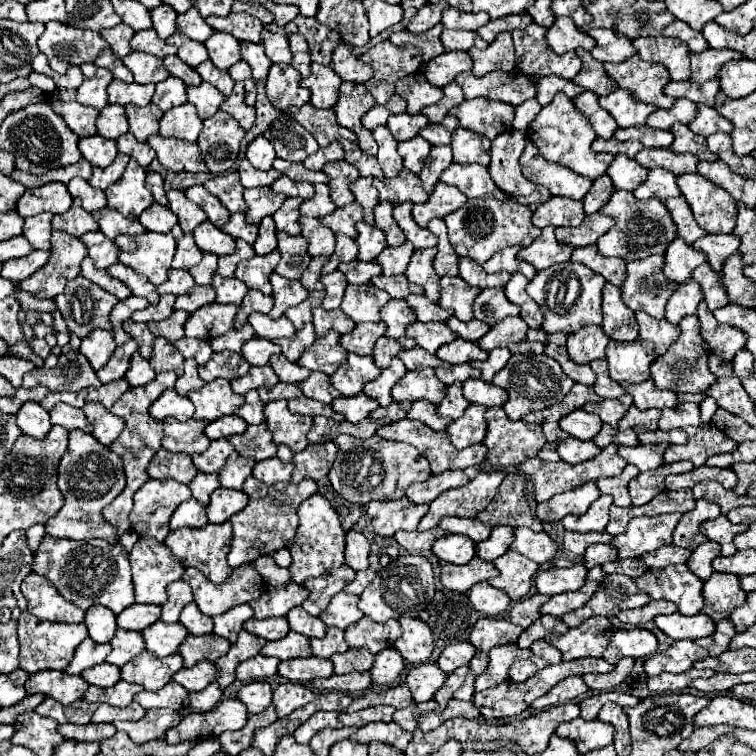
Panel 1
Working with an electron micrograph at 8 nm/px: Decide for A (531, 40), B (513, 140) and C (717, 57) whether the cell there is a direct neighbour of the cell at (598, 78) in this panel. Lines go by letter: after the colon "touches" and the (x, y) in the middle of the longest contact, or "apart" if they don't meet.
A: touches (581, 65)
B: apart
C: apart

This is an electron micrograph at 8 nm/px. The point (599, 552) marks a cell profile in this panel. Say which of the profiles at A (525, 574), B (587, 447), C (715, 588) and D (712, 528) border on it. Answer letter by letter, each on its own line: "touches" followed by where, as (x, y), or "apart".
A: apart
B: apart
C: apart
D: apart

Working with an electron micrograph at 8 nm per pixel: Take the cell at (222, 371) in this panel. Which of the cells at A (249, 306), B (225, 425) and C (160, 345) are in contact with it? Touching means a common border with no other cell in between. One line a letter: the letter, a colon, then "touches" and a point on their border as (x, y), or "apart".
A: apart
B: apart
C: apart

